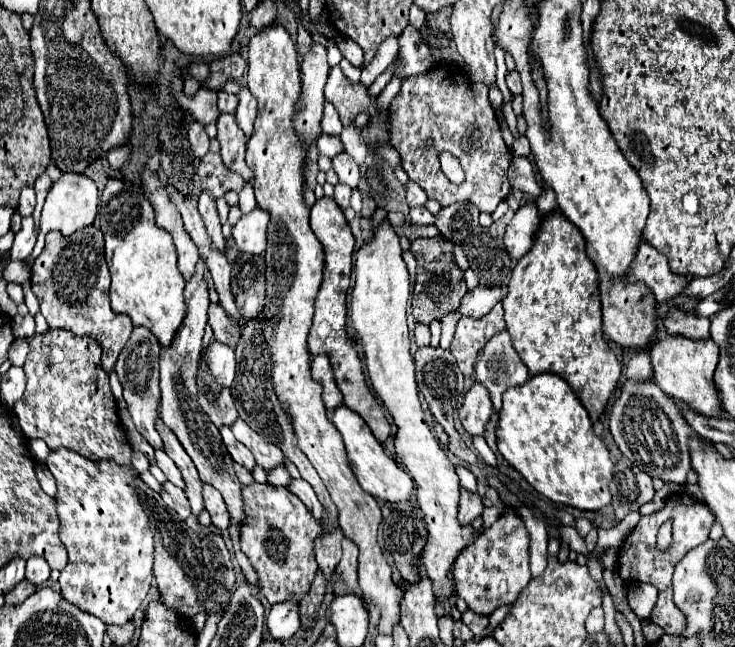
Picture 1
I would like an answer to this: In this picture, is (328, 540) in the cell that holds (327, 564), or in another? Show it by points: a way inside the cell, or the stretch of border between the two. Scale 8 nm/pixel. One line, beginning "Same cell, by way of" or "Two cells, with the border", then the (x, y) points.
Same cell, by way of (326, 552)

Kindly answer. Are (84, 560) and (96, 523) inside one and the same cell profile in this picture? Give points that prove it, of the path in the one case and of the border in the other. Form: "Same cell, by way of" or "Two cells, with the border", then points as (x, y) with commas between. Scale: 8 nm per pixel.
Same cell, by way of (97, 545)

